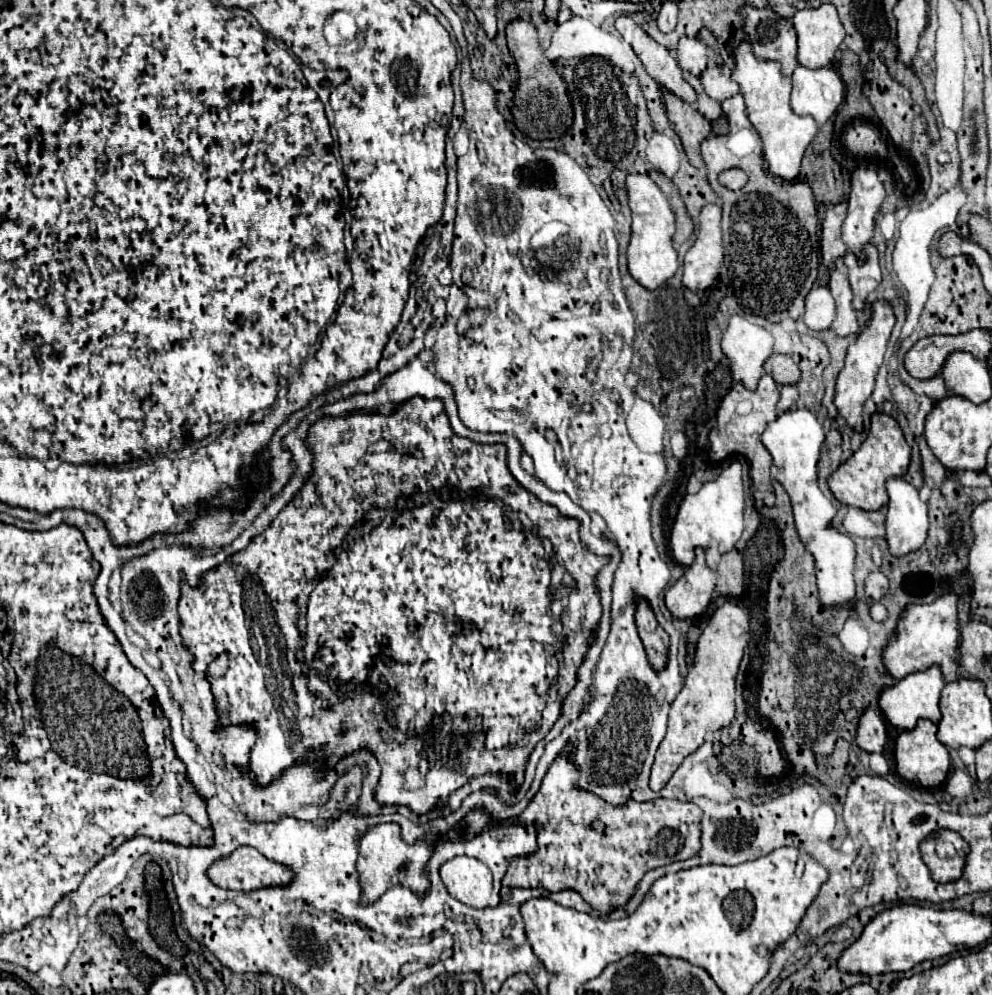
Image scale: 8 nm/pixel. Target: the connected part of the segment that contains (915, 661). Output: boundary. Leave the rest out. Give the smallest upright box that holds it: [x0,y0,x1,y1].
[884,594,958,682]

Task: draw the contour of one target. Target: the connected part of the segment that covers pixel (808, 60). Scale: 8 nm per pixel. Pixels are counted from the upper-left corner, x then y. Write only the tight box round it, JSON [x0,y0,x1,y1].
[794,4,844,68]

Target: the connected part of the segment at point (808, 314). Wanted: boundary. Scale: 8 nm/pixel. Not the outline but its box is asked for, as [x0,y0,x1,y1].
[802,286,836,330]

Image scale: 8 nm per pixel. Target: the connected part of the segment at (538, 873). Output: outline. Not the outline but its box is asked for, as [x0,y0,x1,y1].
[504,746,702,906]

